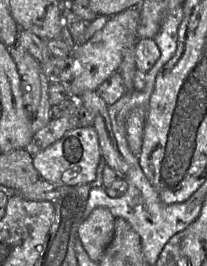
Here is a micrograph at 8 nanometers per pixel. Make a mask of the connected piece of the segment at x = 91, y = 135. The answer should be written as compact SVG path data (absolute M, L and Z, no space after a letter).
M93 126L76 127L61 139L33 156L33 165L40 178L57 185L77 186L91 184L96 178L101 160L98 133Z

